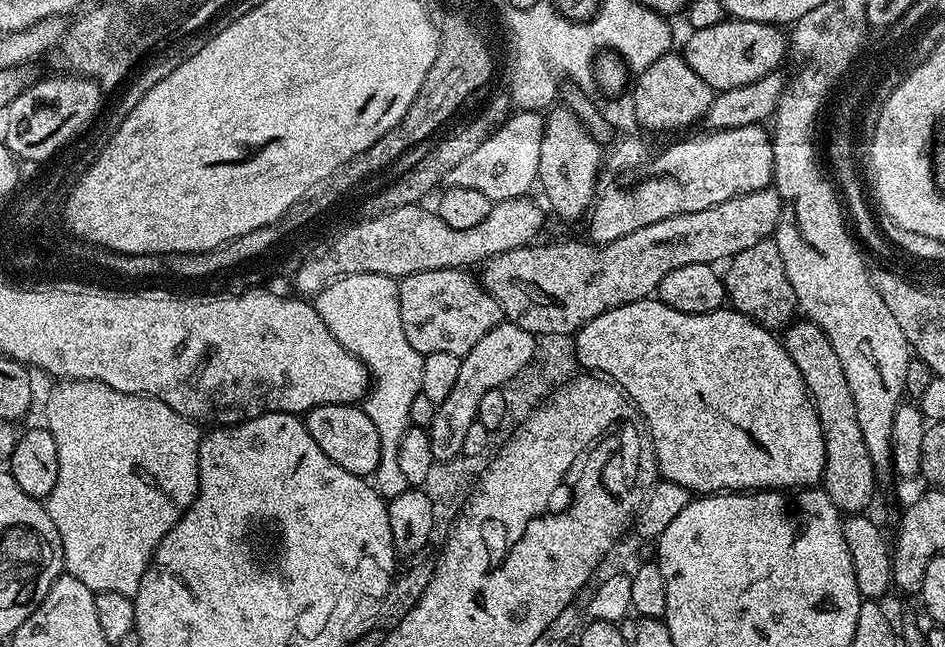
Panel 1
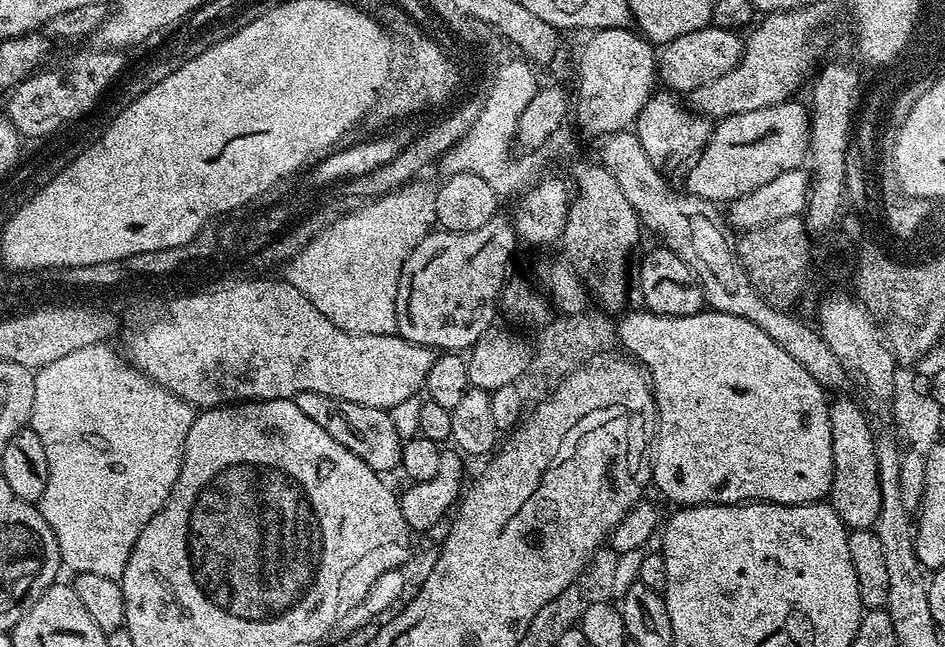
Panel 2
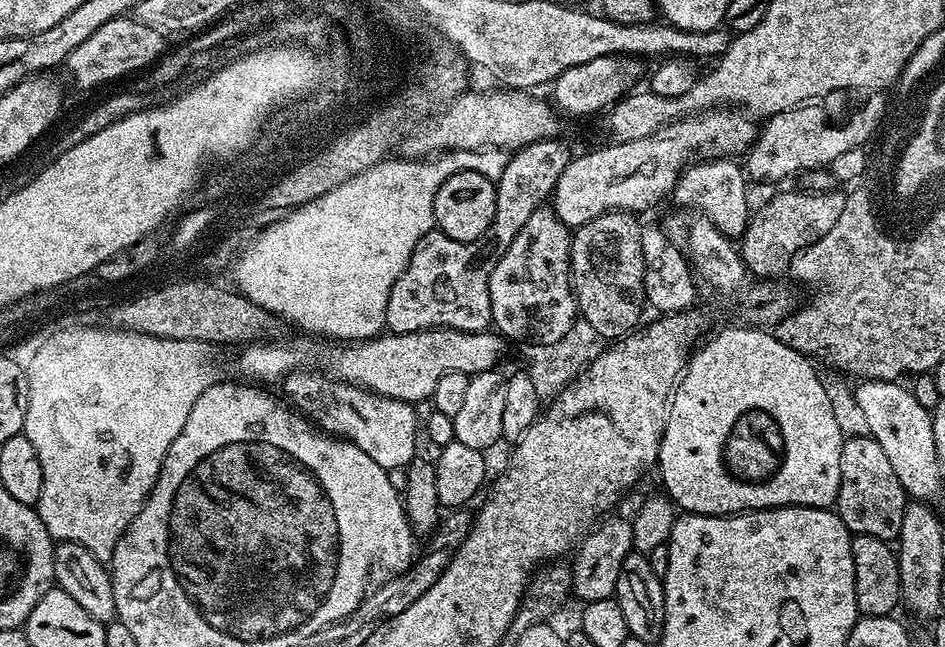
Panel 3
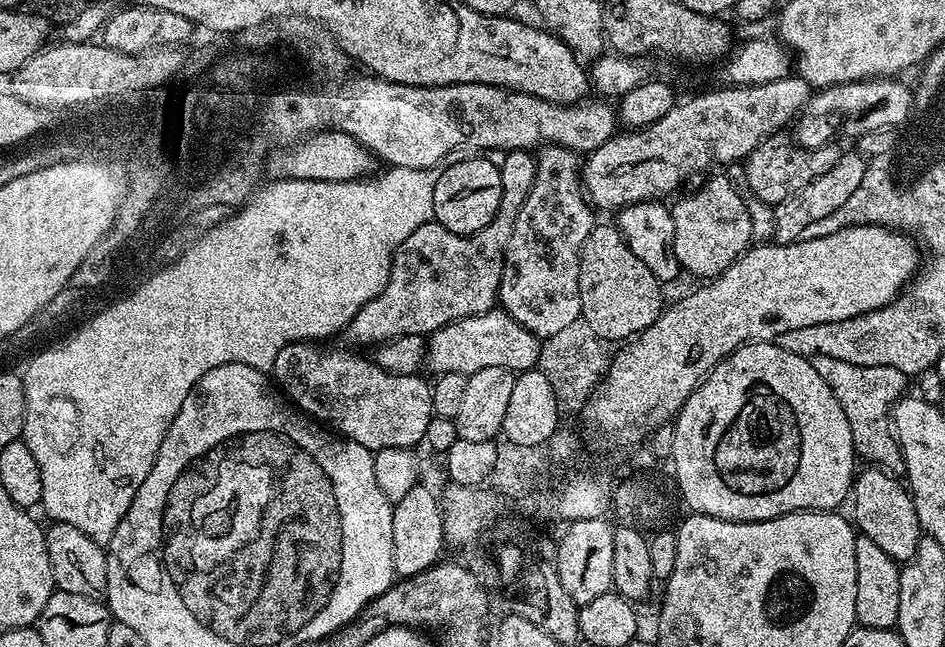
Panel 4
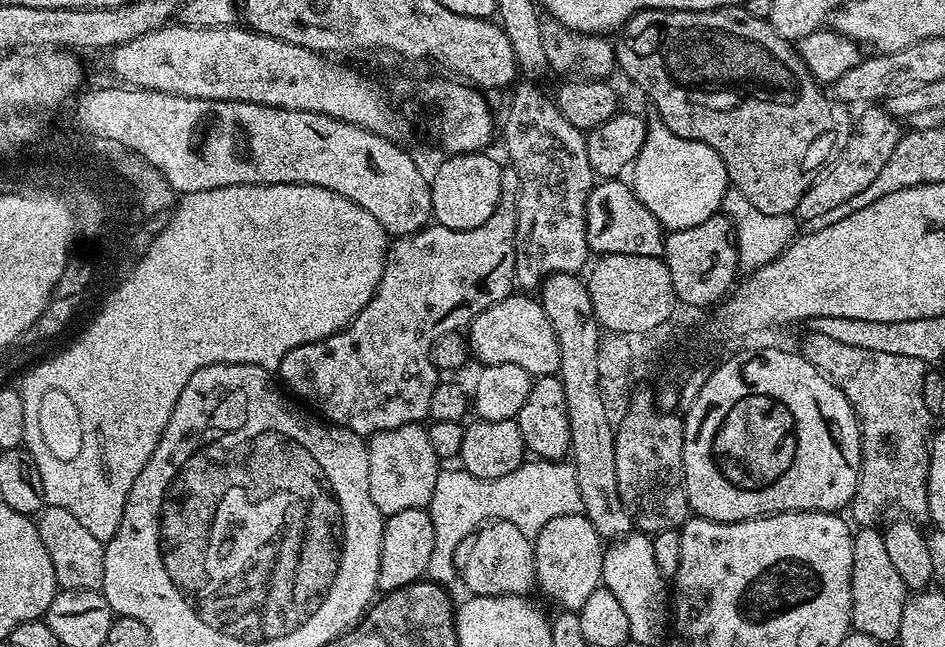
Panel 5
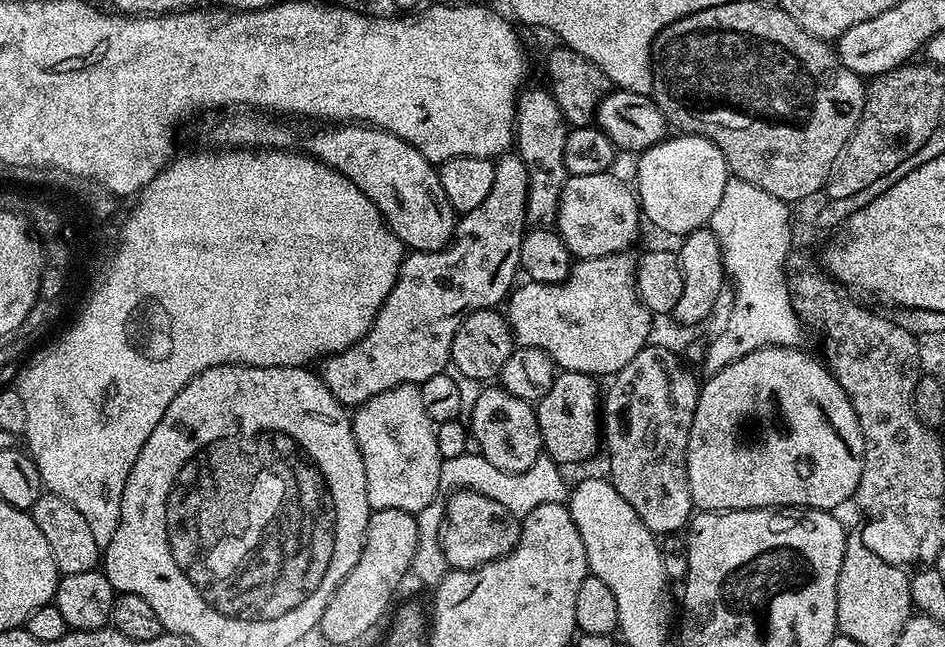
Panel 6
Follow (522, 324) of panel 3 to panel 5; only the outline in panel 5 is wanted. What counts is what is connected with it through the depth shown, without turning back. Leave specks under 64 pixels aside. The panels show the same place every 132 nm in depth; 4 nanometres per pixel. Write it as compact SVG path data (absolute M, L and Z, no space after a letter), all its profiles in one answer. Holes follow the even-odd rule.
M523 82L515 85L516 93L512 96L512 101L508 104L508 117L504 120L504 148L508 151L507 163L518 174L518 198L516 199L516 279L515 283L520 284L521 289L536 290L544 283L544 278L549 276L551 272L574 272L577 274L585 271L586 265L589 263L590 249L588 247L588 239L586 238L586 202L588 196L594 187L594 173L590 166L590 158L586 154L586 135L578 126L573 126L566 119L566 114L562 114L562 110L556 105L555 99L551 95L548 96L536 84L523 84Z

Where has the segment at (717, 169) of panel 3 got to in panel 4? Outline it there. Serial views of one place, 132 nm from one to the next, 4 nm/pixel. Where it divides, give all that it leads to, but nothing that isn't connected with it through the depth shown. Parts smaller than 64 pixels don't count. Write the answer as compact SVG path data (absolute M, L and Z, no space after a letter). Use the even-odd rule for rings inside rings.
M727 175L716 176L708 180L697 192L681 198L677 204L671 205L674 218L674 258L678 258L681 269L692 276L701 276L701 281L707 282L720 276L727 270L743 252L747 252L753 243L752 223L748 200L734 190L731 179Z

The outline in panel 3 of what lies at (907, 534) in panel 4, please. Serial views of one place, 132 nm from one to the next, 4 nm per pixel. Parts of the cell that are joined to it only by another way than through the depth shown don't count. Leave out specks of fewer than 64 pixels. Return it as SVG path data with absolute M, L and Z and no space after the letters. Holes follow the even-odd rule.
M849 435L842 446L840 463L840 485L834 511L842 518L848 531L857 536L869 536L879 540L895 541L902 530L902 514L910 502L890 458L882 451L882 446L872 436Z

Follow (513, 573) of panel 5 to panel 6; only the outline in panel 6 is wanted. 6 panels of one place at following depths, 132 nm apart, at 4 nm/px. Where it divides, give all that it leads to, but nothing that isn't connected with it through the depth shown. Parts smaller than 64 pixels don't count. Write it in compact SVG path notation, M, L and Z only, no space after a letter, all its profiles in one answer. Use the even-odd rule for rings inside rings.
M456 490L444 505L444 522L440 531L442 554L449 569L477 568L502 558L516 549L520 540L521 521L501 503L485 494Z

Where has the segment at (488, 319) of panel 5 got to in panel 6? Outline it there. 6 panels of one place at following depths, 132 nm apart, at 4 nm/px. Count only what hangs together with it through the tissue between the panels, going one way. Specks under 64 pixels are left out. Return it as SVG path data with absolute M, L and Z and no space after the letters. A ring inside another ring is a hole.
M631 251L615 252L609 256L602 258L590 258L589 260L576 260L573 263L570 274L560 284L533 284L531 282L521 283L519 286L513 287L510 295L506 300L506 315L508 324L512 328L513 341L521 348L537 348L550 357L552 363L557 369L566 372L581 372L593 378L611 378L617 372L622 370L622 366L626 366L626 362L630 362L630 358L634 358L634 354L638 354L638 350L642 350L649 343L648 335L650 334L651 322L653 313L648 311L648 308L642 301L636 289L636 261L637 257Z

